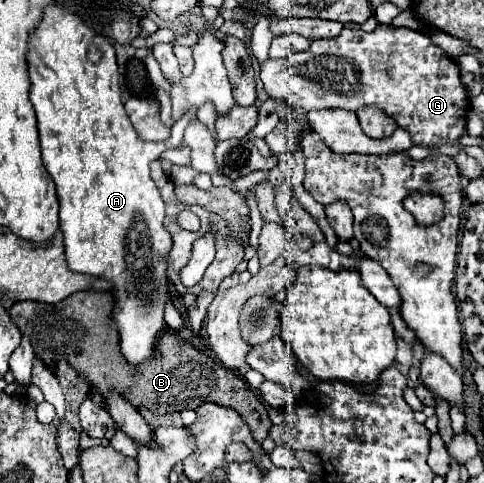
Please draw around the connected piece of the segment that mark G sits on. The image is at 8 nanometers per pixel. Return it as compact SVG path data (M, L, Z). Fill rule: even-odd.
M380 25L374 33L366 33L362 29L344 27L340 35L334 39L312 41L310 49L304 53L296 53L288 59L266 59L260 63L260 79L264 83L266 93L276 99L284 99L288 105L302 107L306 113L314 109L348 109L356 111L362 105L378 105L384 109L398 127L406 129L412 135L416 145L438 147L438 145L454 145L460 147L458 139L466 133L466 113L468 113L468 93L460 83L458 65L444 55L444 51L432 41L412 29L392 29L388 25Z

